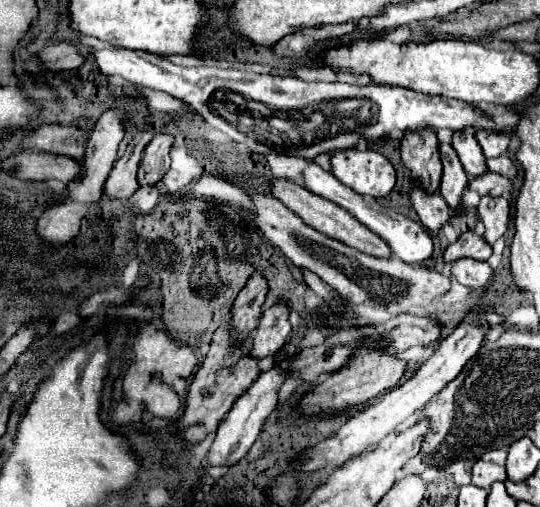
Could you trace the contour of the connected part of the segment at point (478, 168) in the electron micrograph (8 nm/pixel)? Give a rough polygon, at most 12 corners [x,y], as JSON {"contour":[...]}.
{"contour":[[473,128],[453,134],[453,148],[469,178],[487,172]]}

